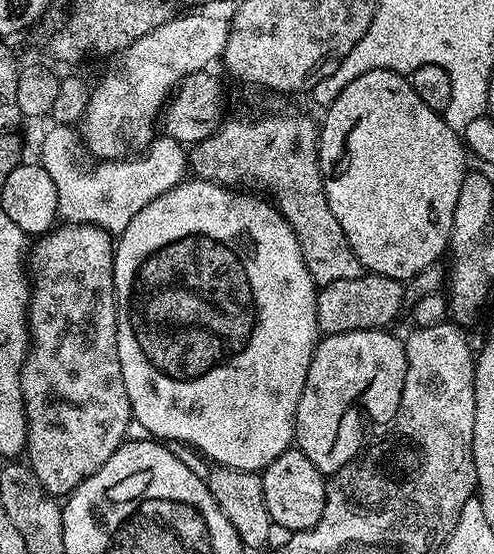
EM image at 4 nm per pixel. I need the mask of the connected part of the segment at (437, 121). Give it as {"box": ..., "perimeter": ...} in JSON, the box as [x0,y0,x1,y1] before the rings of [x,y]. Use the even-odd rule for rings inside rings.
{"box":[317,69,469,282],"perimeter":[[[388,69],[377,71],[365,71],[365,75],[357,75],[349,87],[345,87],[333,99],[333,103],[326,106],[323,117],[323,125],[317,129],[317,160],[319,163],[319,175],[323,178],[323,194],[329,205],[329,211],[333,211],[333,219],[341,225],[341,231],[345,233],[345,239],[349,247],[357,255],[357,259],[363,264],[364,270],[380,273],[382,277],[392,277],[395,281],[410,282],[425,267],[436,264],[439,256],[446,254],[451,240],[451,228],[453,227],[453,207],[457,207],[457,191],[461,191],[461,183],[468,168],[469,153],[465,148],[465,142],[453,127],[449,127],[447,117],[442,113],[433,111],[421,103],[417,91],[413,91],[410,80],[404,74],[394,73]]]}

